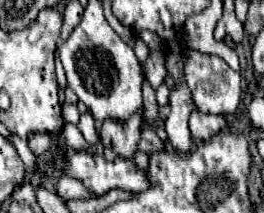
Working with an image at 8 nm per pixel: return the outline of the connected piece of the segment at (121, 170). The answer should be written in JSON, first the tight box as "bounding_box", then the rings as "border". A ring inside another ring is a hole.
{"bounding_box":[55,152,149,196],"border":[[[69,152],[67,158],[55,160],[55,164],[71,178],[85,182],[95,196],[103,196],[111,188],[131,192],[143,192],[149,188],[149,176],[145,176],[145,170],[137,168],[131,160],[115,158],[115,162],[107,162],[103,156],[89,152]]]}

